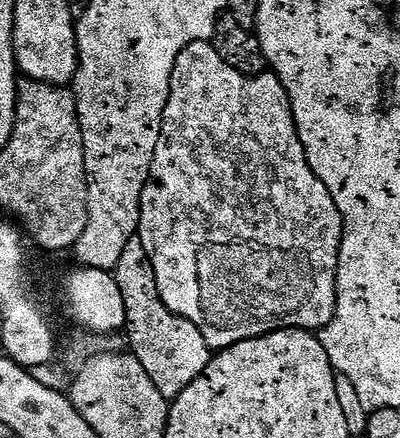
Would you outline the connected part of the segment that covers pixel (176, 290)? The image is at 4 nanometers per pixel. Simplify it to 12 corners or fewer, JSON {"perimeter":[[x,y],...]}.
{"perimeter":[[174,61],[138,238],[213,352],[336,312],[271,73]]}

